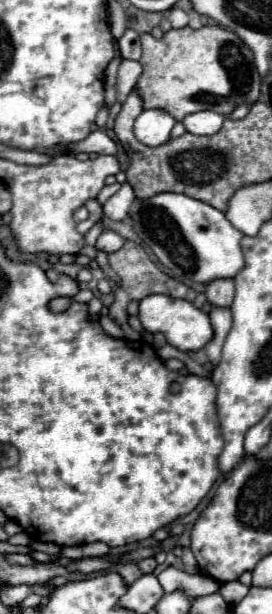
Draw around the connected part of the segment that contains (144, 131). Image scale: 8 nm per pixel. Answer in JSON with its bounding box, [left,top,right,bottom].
[133,108,175,146]

